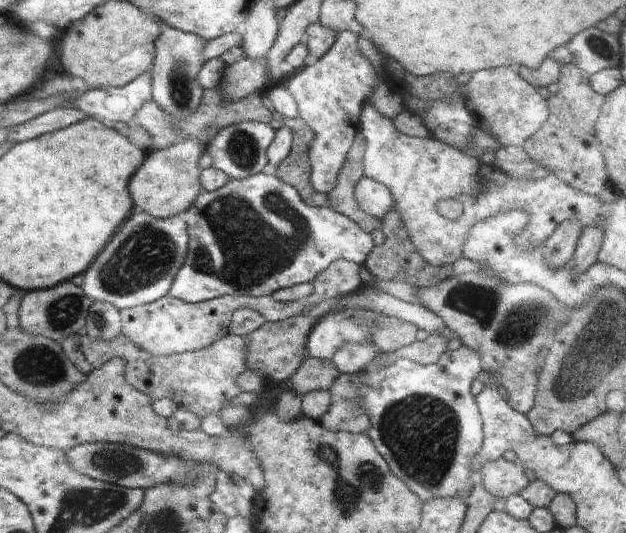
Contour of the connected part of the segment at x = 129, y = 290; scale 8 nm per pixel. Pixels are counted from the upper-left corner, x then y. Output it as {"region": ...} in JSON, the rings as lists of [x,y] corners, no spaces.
{"region":[[[135,212],[135,214],[131,214],[129,220],[125,220],[119,226],[115,236],[105,246],[105,250],[89,266],[89,270],[83,276],[81,288],[94,302],[109,303],[119,310],[155,302],[158,298],[168,294],[171,285],[174,283],[177,271],[186,259],[188,242],[188,226],[180,215],[158,219],[153,215],[147,216],[146,212]]]}

